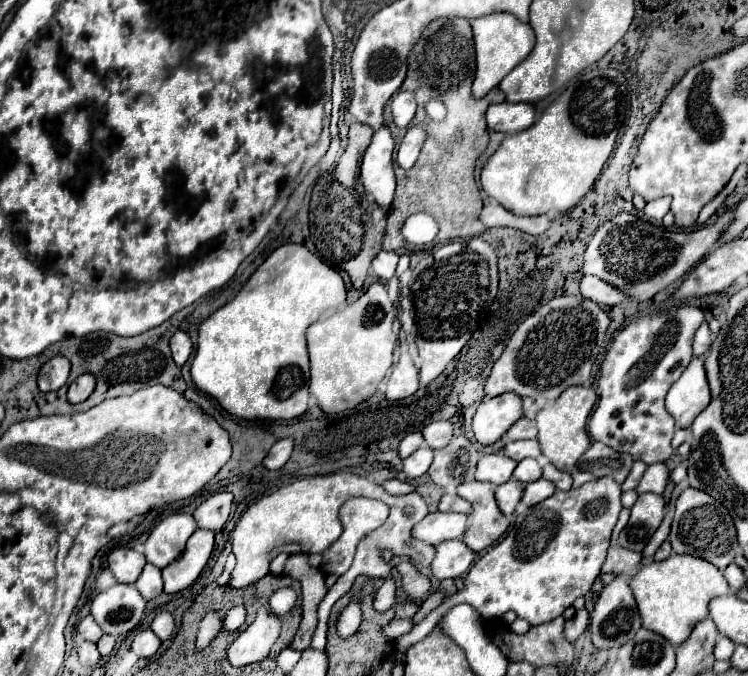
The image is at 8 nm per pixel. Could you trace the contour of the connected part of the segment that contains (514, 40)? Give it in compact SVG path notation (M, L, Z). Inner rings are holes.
M496 12L490 16L474 18L472 32L474 32L474 46L476 46L476 76L472 84L472 94L476 98L482 98L492 88L496 88L500 80L530 54L530 50L534 48L536 36L530 24L520 22L510 12Z

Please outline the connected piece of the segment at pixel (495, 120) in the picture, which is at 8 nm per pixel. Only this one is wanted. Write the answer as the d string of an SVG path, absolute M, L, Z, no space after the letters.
M512 102L492 104L486 112L486 120L488 120L488 128L494 132L514 134L534 124L536 108L534 104L512 104Z

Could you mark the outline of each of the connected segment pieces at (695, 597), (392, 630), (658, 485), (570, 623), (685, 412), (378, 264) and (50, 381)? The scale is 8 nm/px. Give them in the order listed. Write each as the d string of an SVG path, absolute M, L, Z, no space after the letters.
M670 554L662 562L646 562L632 576L630 588L636 598L638 614L642 618L642 626L646 630L658 632L674 646L682 644L686 636L690 636L696 622L708 616L708 602L716 596L724 596L730 588L722 574L722 570L714 568L714 564L686 554Z
M404 618L404 620L392 620L388 626L384 626L384 634L386 634L386 638L390 638L390 640L396 640L398 636L402 636L402 634L406 634L406 632L410 632L414 628L414 620L412 618Z
M664 462L664 464L650 464L636 488L638 494L644 494L644 492L654 492L654 494L662 494L664 488L666 488L666 482L668 482L668 476L670 476L670 466Z
M586 608L578 610L574 618L566 620L566 628L564 628L564 636L570 640L570 642L576 642L578 636L588 628L588 622L590 622L590 614Z
M694 356L666 396L666 410L676 418L678 428L690 428L694 418L710 404L710 388L704 370L704 356Z
M382 250L374 260L372 260L372 266L370 266L370 272L374 276L378 276L380 280L390 280L394 276L394 270L398 266L398 254L396 252L386 252Z
M54 356L42 366L38 374L38 386L42 392L58 390L68 382L68 374L70 374L70 362L64 356Z

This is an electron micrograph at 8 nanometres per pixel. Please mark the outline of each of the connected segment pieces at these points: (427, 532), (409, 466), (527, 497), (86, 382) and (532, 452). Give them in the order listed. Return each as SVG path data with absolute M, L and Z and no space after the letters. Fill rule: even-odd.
M432 512L420 524L414 526L414 536L430 546L436 546L442 540L462 538L464 530L466 530L466 514Z
M418 448L414 454L410 454L406 460L404 460L404 474L408 478L420 478L424 472L428 472L430 464L432 464L432 456L434 456L434 450L432 448Z
M540 478L540 480L536 480L536 482L526 484L522 502L524 502L526 506L534 506L534 504L538 504L540 500L546 500L554 490L556 490L556 486L554 486L550 480Z
M90 374L78 376L78 378L70 384L70 388L68 388L68 400L70 400L72 404L84 402L84 400L92 394L94 384L96 384L96 382L94 382L94 376L90 376Z
M518 440L518 442L510 442L502 448L502 452L508 456L508 458L514 458L516 462L524 460L524 458L540 458L542 452L540 452L540 446L538 446L538 440Z

